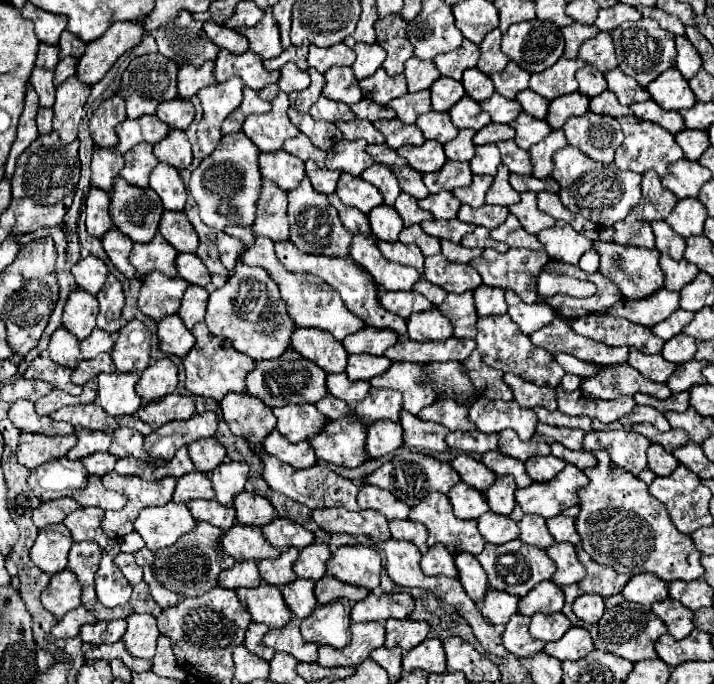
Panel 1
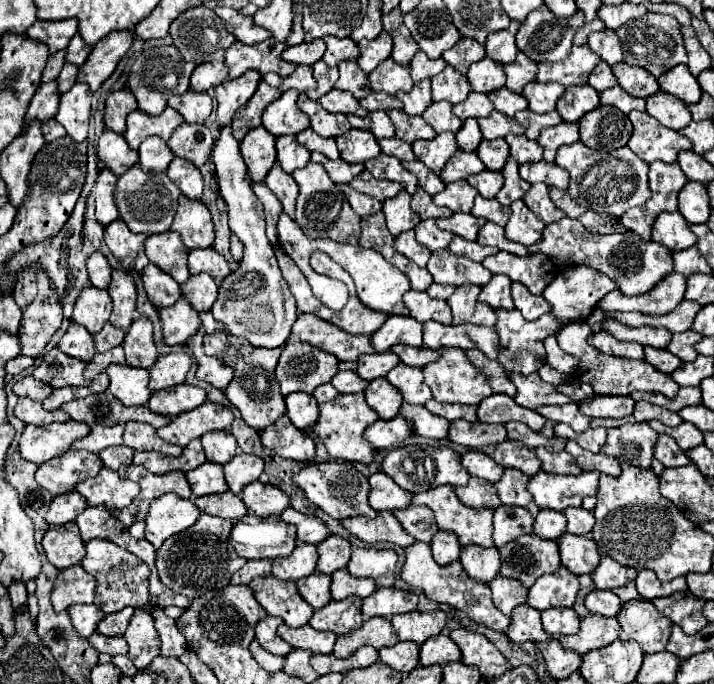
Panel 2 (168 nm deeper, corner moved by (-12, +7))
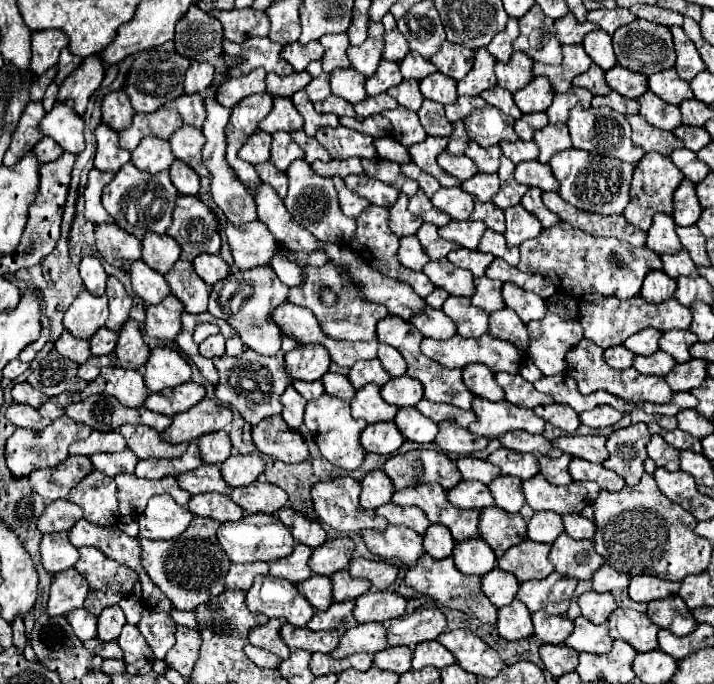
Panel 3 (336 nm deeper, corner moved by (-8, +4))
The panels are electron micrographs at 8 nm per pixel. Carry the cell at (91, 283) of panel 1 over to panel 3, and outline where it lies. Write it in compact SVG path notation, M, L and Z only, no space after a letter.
M84 256L80 262L80 276L84 280L84 286L88 292L92 292L94 296L102 296L104 288L106 288L106 272L104 266L100 264L100 260L96 256Z

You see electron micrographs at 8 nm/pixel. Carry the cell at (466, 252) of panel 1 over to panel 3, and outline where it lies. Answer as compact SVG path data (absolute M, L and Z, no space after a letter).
M458 248L458 250L452 250L448 254L448 260L460 268L466 268L470 270L476 278L478 276L484 276L484 270L488 268L488 264L494 260L492 254L482 254L478 250L466 250L466 248Z

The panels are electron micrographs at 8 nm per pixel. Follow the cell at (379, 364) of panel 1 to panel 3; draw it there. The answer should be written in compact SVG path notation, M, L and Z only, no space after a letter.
M374 358L374 360L358 362L356 366L352 366L348 378L350 378L350 382L352 382L354 388L362 388L362 386L368 384L368 382L374 382L374 384L382 386L382 384L386 384L392 376L388 376L388 370L380 364L378 358Z

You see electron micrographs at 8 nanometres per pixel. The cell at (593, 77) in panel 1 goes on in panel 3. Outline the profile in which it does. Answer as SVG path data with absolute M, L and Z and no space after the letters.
M592 64L584 74L576 76L572 84L590 90L594 96L604 96L604 94L610 92L610 86L604 80L604 70L600 66L596 66L596 64Z

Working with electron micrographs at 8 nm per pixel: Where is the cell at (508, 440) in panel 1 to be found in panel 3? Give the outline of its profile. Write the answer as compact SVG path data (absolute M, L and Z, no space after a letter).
M512 430L500 436L500 442L504 448L516 450L516 452L540 452L550 458L558 458L562 452L552 446L542 434L528 434L524 430Z

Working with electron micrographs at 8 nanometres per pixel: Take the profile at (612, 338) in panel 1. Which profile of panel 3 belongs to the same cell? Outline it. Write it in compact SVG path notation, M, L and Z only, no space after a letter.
M644 328L640 332L636 332L632 338L626 338L624 346L634 352L634 354L644 354L650 356L658 350L658 340L660 340L662 332L656 328Z

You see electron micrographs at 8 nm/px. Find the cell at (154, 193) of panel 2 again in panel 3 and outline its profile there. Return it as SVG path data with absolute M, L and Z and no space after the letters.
M128 162L128 164L124 164L124 168L120 168L120 172L114 176L114 180L104 188L102 204L120 228L124 228L128 234L136 236L138 240L142 240L146 232L156 232L156 234L166 232L166 228L172 220L170 216L172 216L176 198L178 198L178 190L170 182L168 172L148 174L148 172L140 172L132 162Z

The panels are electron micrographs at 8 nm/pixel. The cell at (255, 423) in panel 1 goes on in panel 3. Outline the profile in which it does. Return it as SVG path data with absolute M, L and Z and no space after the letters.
M284 336L282 348L276 356L262 356L262 354L256 354L254 350L244 350L240 356L224 354L218 358L212 358L214 366L220 372L220 382L216 386L216 398L226 406L236 408L240 412L240 416L252 426L256 426L260 420L264 420L268 416L280 414L282 412L280 396L286 390L286 386L290 384L290 378L284 372L284 354L294 350L296 346L298 346L296 340Z

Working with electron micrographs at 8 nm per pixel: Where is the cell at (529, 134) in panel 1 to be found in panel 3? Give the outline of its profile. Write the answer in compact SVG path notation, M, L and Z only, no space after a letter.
M536 112L536 114L524 114L520 120L514 122L514 132L518 134L520 140L532 140L534 132L544 128L548 124L546 112Z

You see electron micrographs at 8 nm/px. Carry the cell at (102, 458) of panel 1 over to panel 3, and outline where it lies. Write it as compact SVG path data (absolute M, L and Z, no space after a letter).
M124 448L122 452L114 452L114 454L98 452L98 454L92 456L94 468L104 472L106 476L116 476L116 474L122 474L122 472L134 472L136 462L138 462L136 454L130 452L128 448Z

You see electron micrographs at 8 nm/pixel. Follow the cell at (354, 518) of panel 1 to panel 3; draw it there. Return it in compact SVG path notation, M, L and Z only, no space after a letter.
M388 524L384 532L360 532L360 534L364 538L366 548L384 560L398 558L406 566L410 566L418 560L420 554L424 554L422 536L404 526Z

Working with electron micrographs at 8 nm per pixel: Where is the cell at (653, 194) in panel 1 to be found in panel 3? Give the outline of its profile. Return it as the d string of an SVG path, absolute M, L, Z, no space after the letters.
M646 154L634 170L634 178L630 184L630 194L632 200L630 204L624 208L624 218L628 220L628 224L632 224L634 228L640 228L642 232L648 232L654 214L664 212L664 214L672 214L672 194L674 190L680 186L680 182L684 180L684 174L672 164L670 158L660 156L660 154Z

